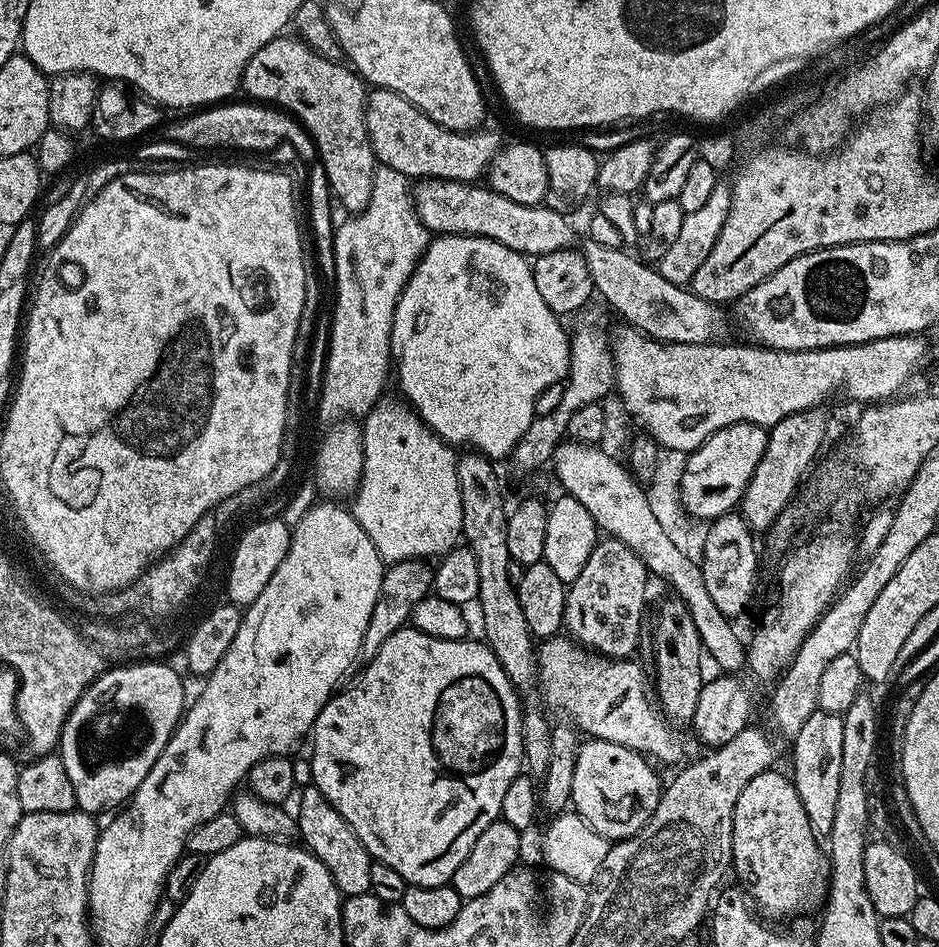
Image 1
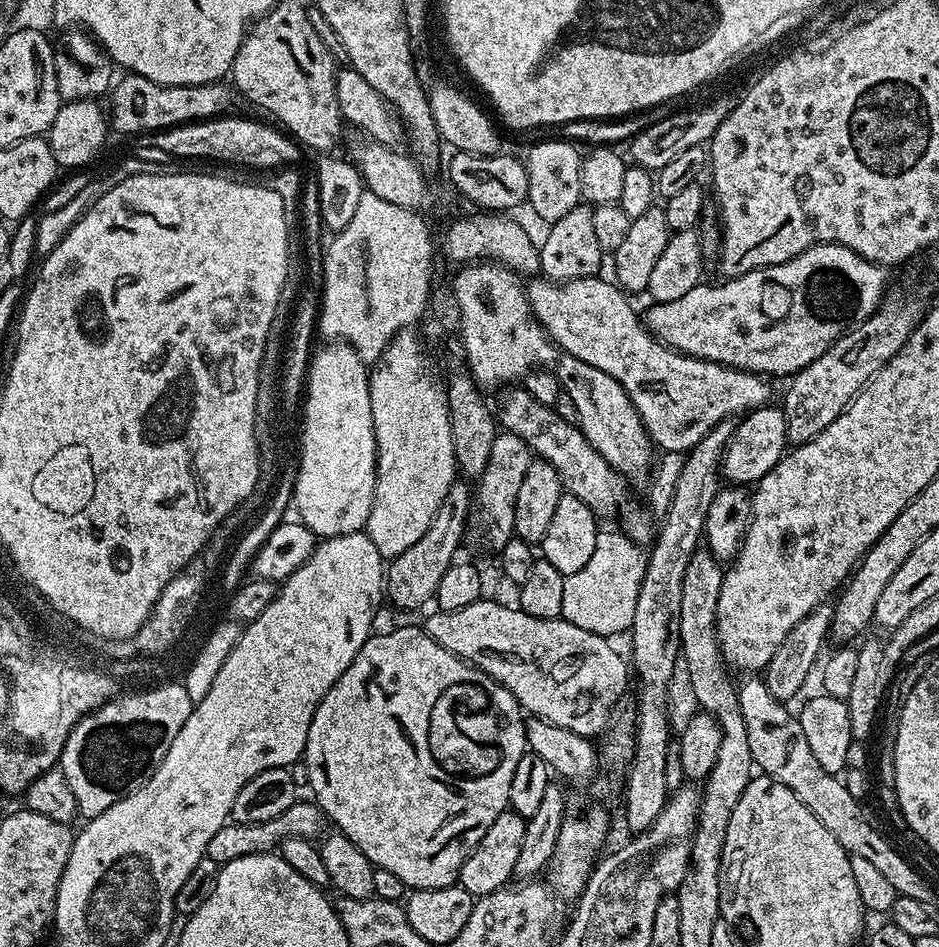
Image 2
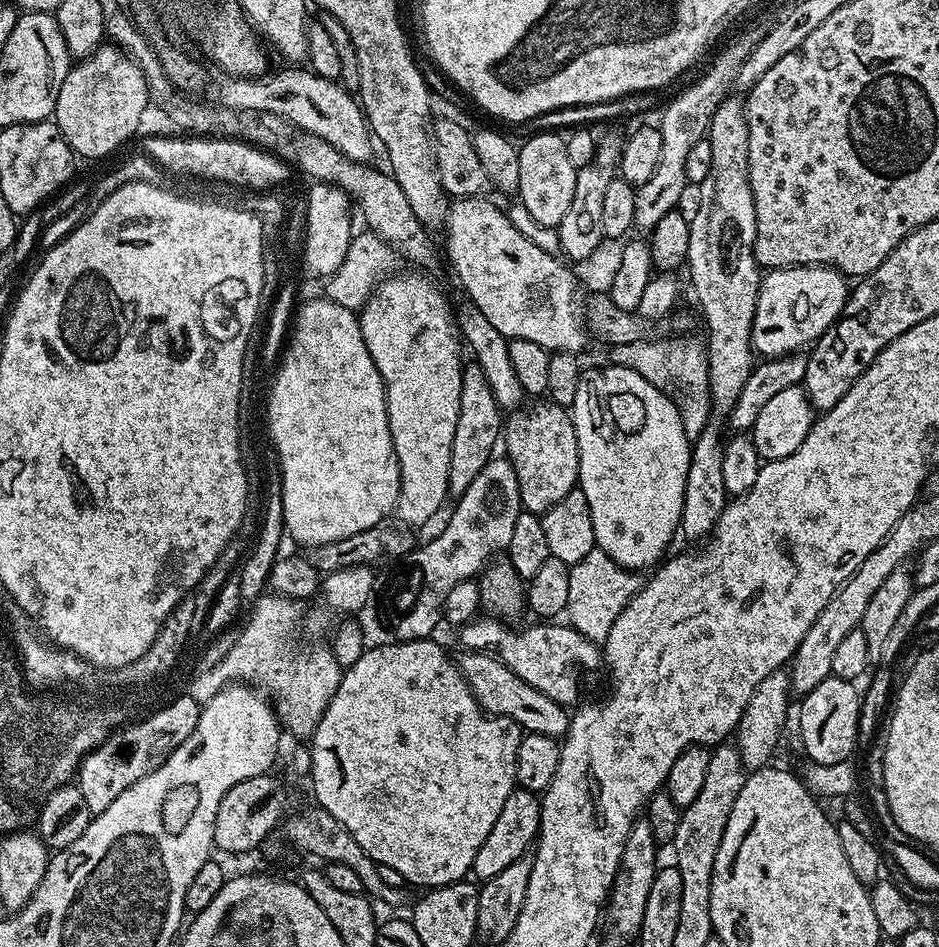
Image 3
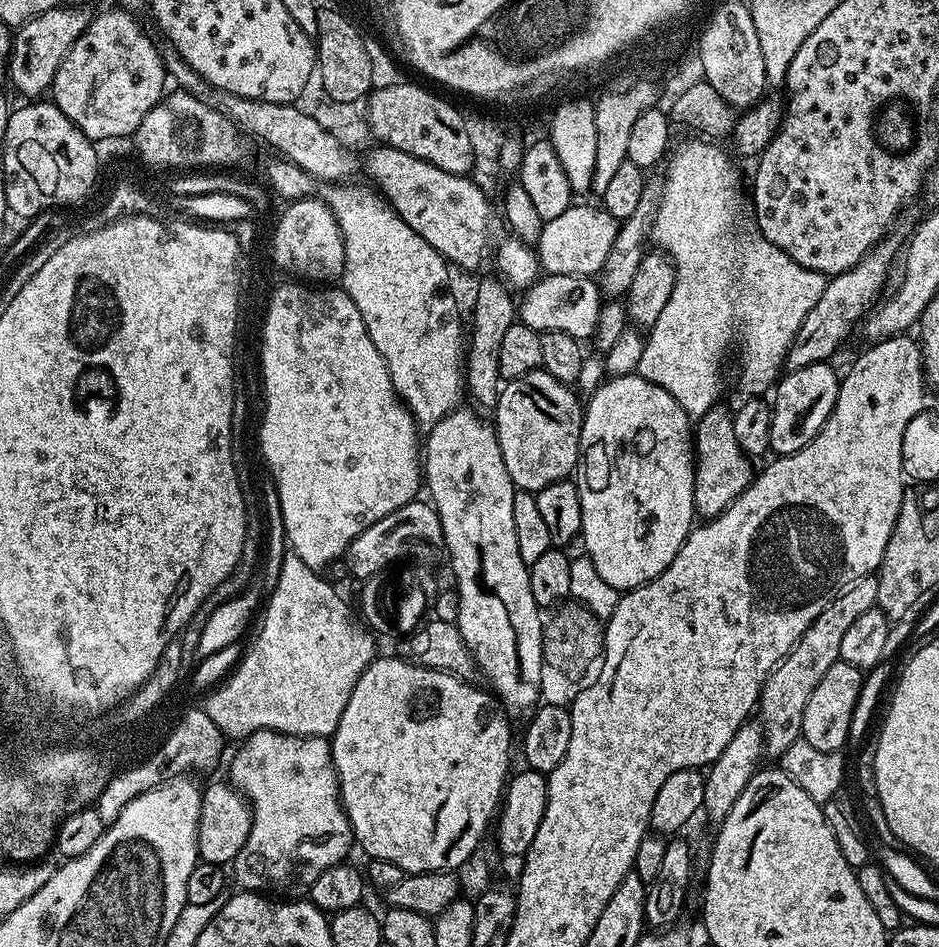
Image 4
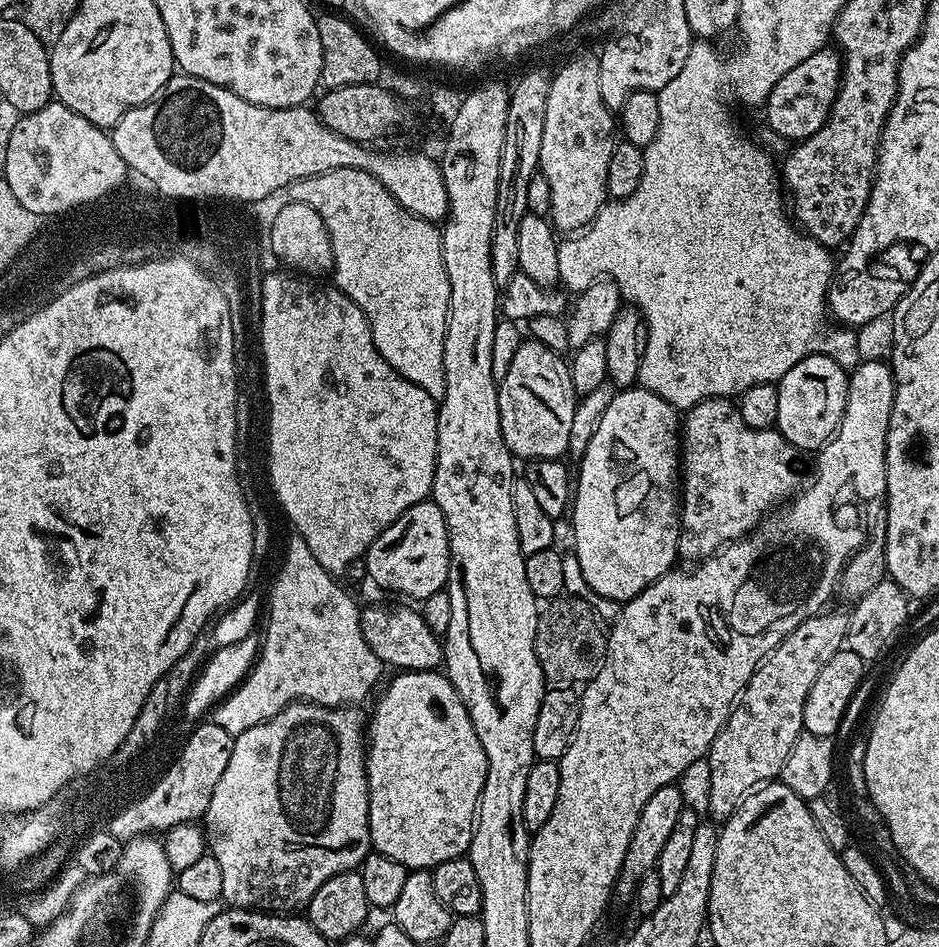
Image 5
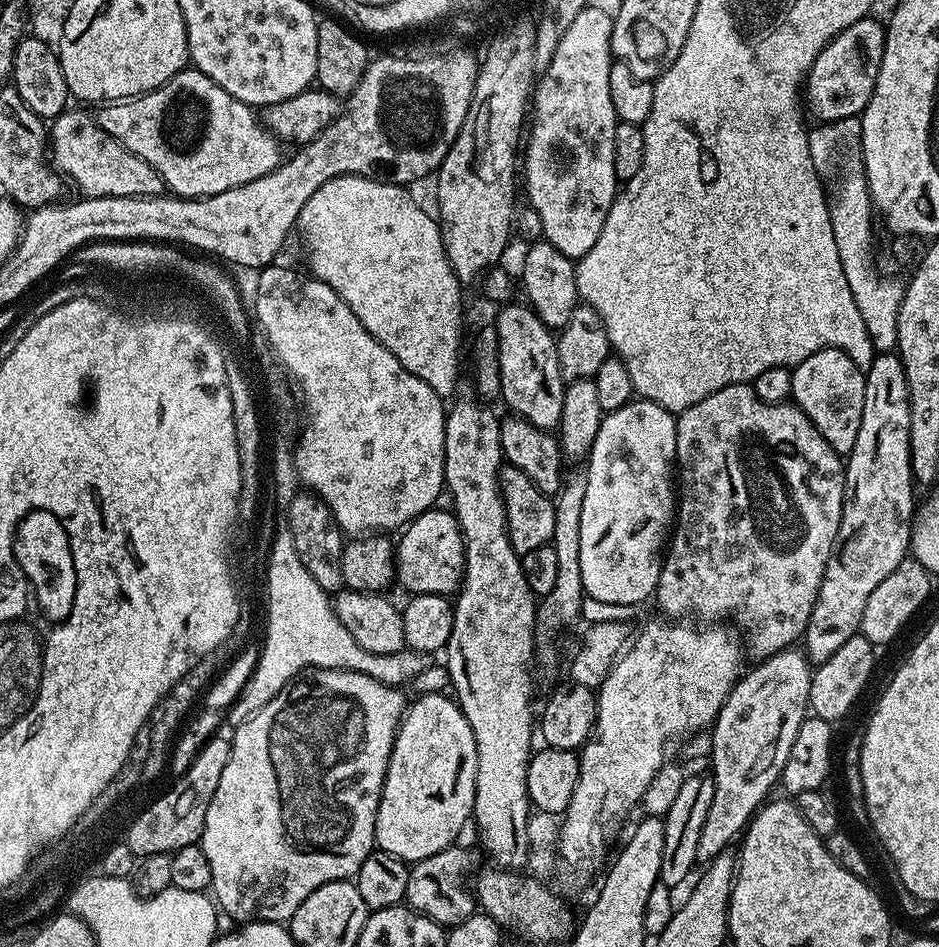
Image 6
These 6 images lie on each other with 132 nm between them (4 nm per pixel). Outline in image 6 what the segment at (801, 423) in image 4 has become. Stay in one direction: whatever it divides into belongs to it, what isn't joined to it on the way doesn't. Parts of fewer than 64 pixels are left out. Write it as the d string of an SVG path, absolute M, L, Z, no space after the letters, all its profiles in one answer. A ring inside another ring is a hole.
M823 348L791 369L791 399L803 410L810 422L841 454L851 452L854 438L858 438L858 426L862 426L864 405L865 369L860 368L845 352L837 348Z

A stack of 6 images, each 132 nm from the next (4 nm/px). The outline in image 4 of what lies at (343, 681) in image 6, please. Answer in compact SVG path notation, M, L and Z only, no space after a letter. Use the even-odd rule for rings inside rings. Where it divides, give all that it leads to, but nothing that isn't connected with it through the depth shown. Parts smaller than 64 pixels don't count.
M258 730L243 741L240 753L232 760L231 783L244 793L252 806L252 825L246 846L238 850L230 865L241 889L261 894L279 894L284 898L300 898L312 883L330 866L341 863L354 848L352 823L340 799L340 783L332 764L332 746L322 736L291 736L274 730Z

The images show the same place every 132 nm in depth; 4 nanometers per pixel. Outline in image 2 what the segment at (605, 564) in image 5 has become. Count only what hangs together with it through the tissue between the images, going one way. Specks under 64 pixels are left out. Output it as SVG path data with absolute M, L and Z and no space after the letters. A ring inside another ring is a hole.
M557 355L554 371L562 392L574 400L578 425L590 446L609 463L612 469L634 482L654 464L654 443L644 429L644 419L638 414L628 392L610 374L590 366L573 356Z

